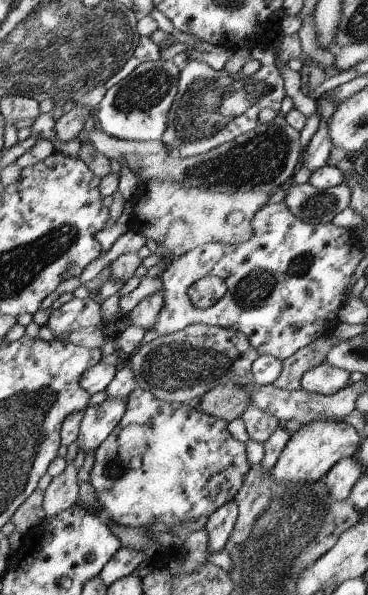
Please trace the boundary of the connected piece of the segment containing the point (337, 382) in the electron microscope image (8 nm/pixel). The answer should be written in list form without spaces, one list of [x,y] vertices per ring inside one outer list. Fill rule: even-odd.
[[[323,361],[320,365],[308,369],[300,377],[300,387],[304,391],[326,396],[344,388],[348,379],[348,371],[328,365],[326,361]]]

